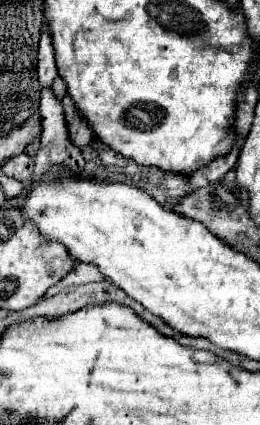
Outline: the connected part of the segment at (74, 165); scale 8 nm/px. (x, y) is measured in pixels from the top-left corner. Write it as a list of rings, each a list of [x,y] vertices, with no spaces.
[[[42,88],[40,96],[40,114],[42,114],[42,146],[36,154],[36,166],[32,178],[36,174],[44,174],[48,166],[62,164],[70,170],[82,172],[86,160],[82,156],[82,150],[74,146],[74,142],[68,136],[68,126],[62,110],[62,102],[54,96],[52,88]]]

